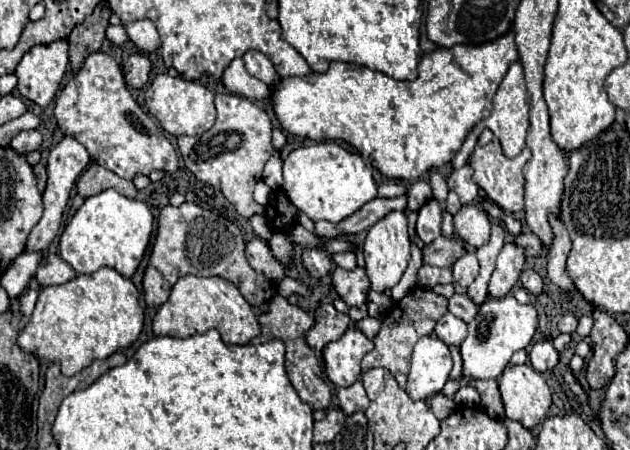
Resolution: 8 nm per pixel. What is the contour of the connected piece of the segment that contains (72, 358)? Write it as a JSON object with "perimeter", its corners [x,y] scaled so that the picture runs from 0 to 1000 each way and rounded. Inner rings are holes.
{"perimeter":[[[160,593],[144,611],[122,611],[110,629],[68,638],[27,762],[40,784],[94,807],[97,829],[113,838],[151,798],[170,798],[205,771],[221,749],[224,727],[227,687],[221,682],[214,633],[183,598]]]}

